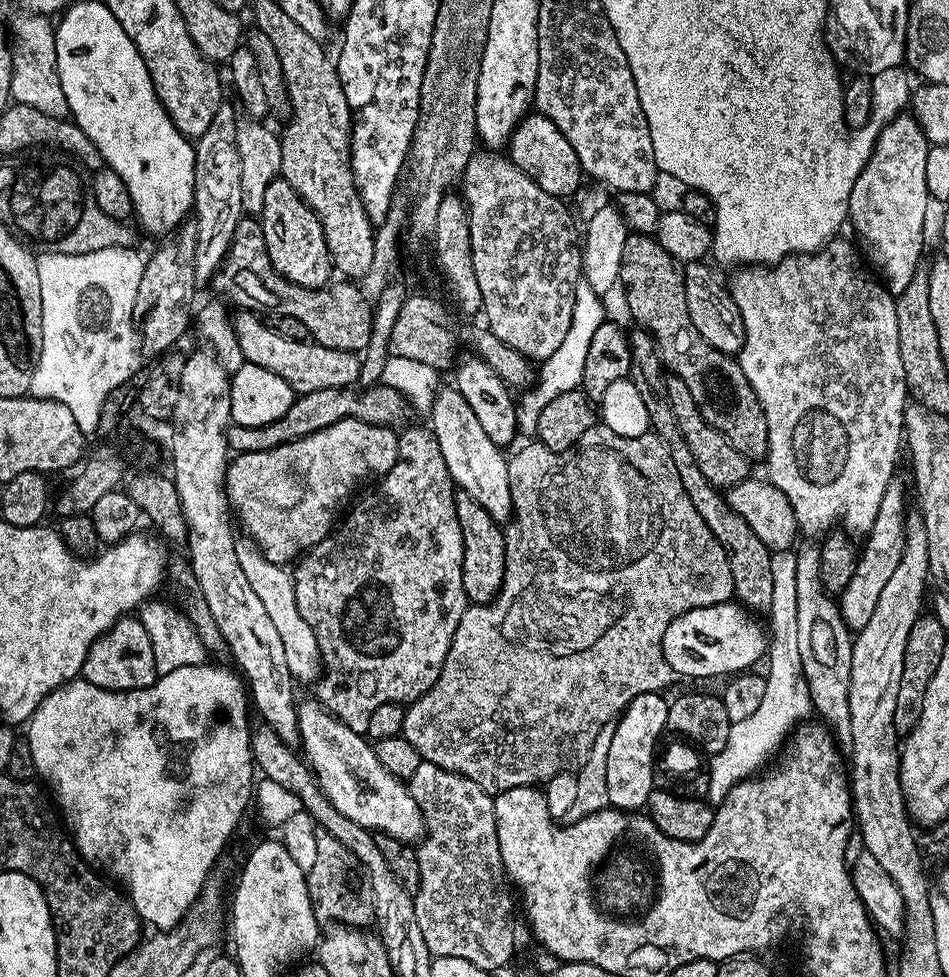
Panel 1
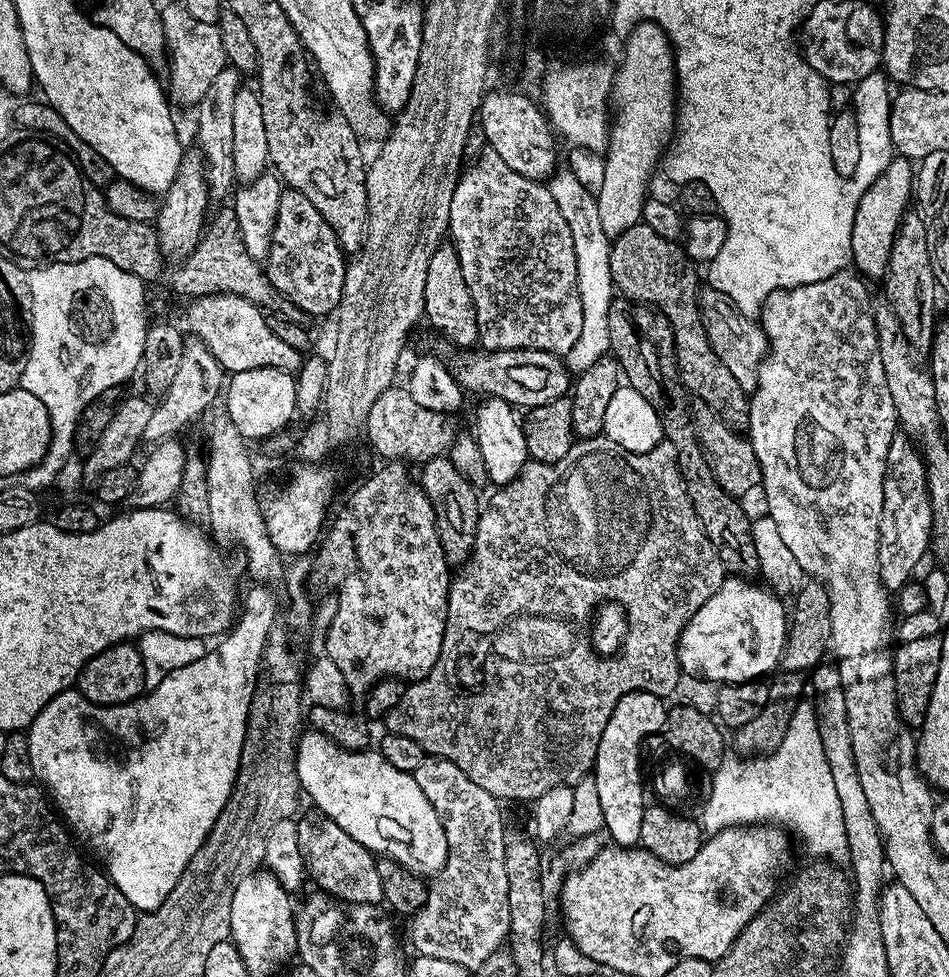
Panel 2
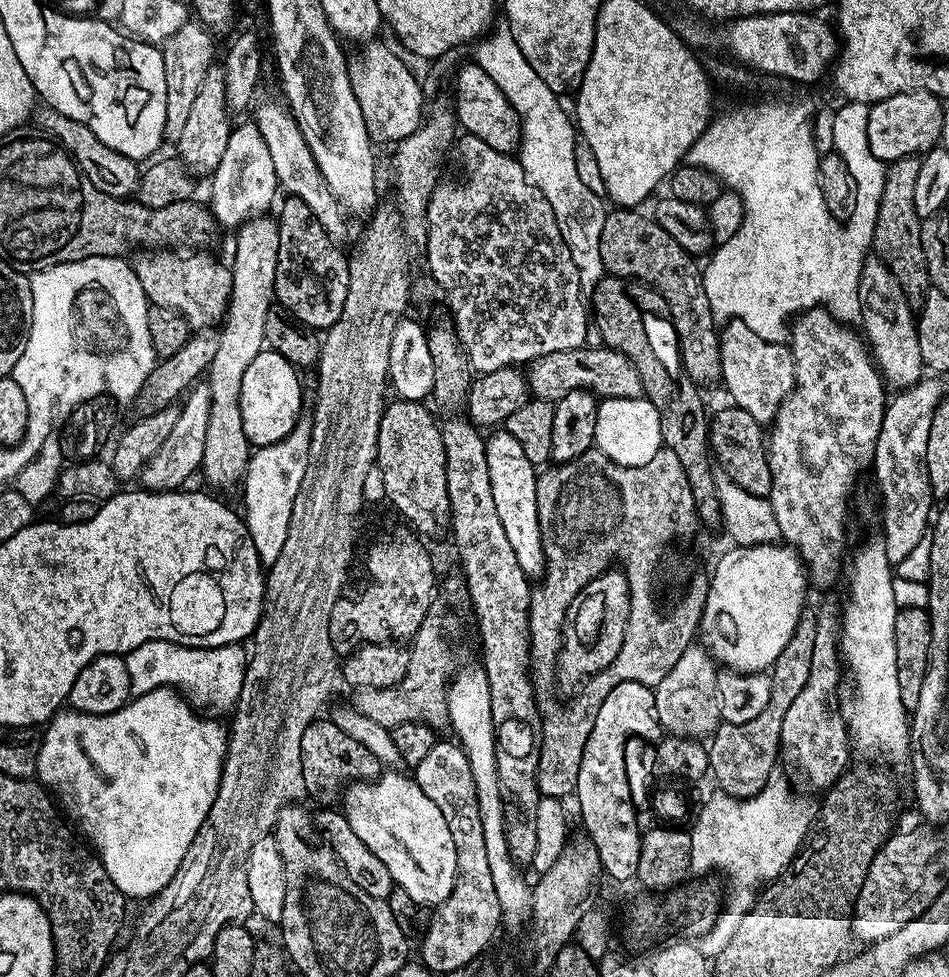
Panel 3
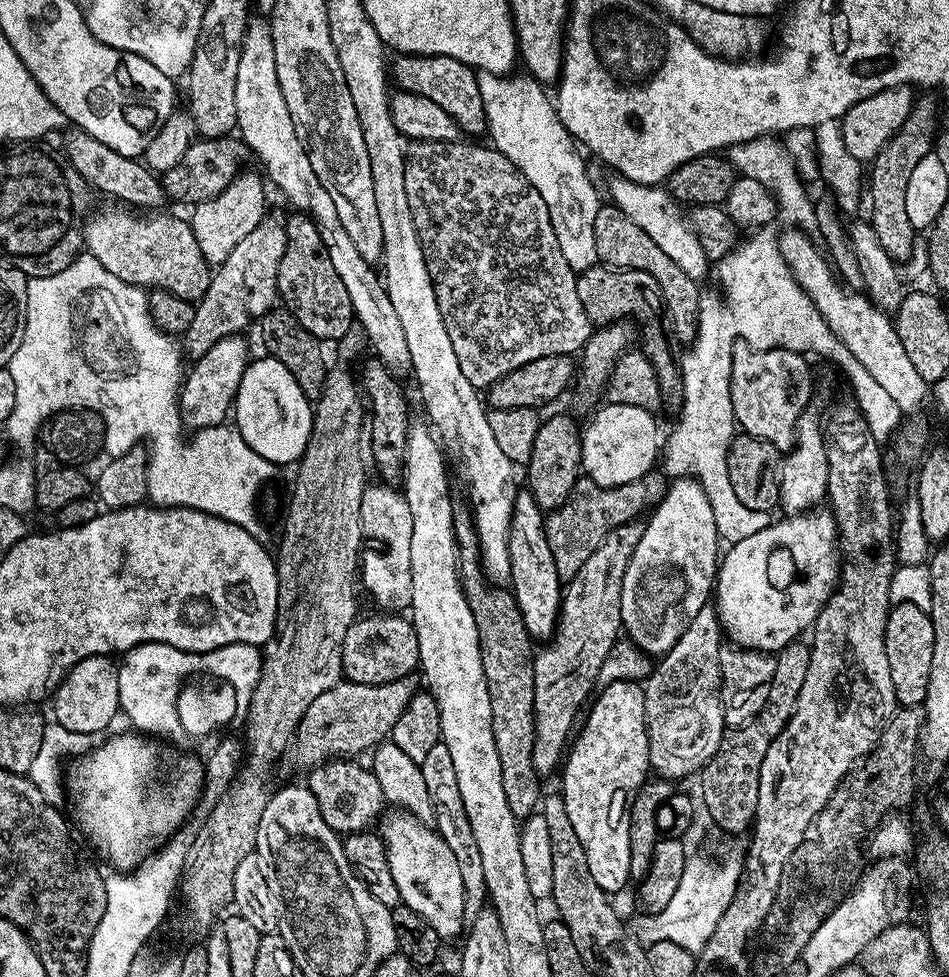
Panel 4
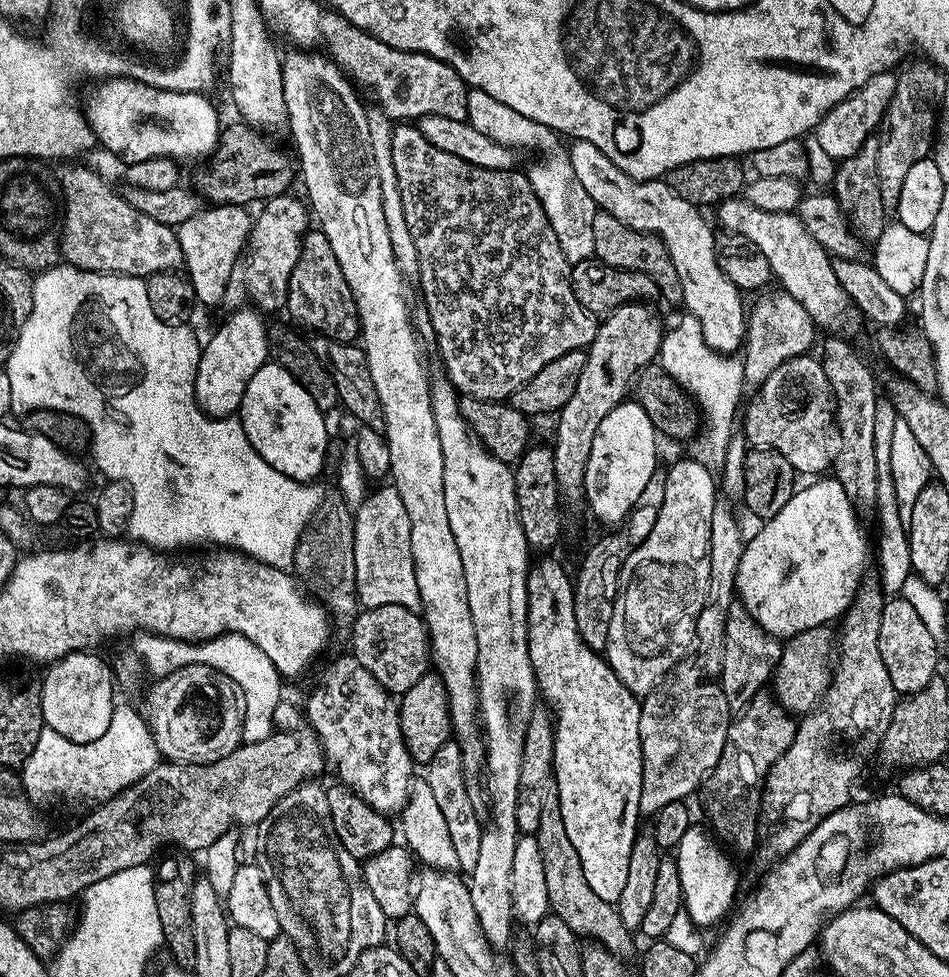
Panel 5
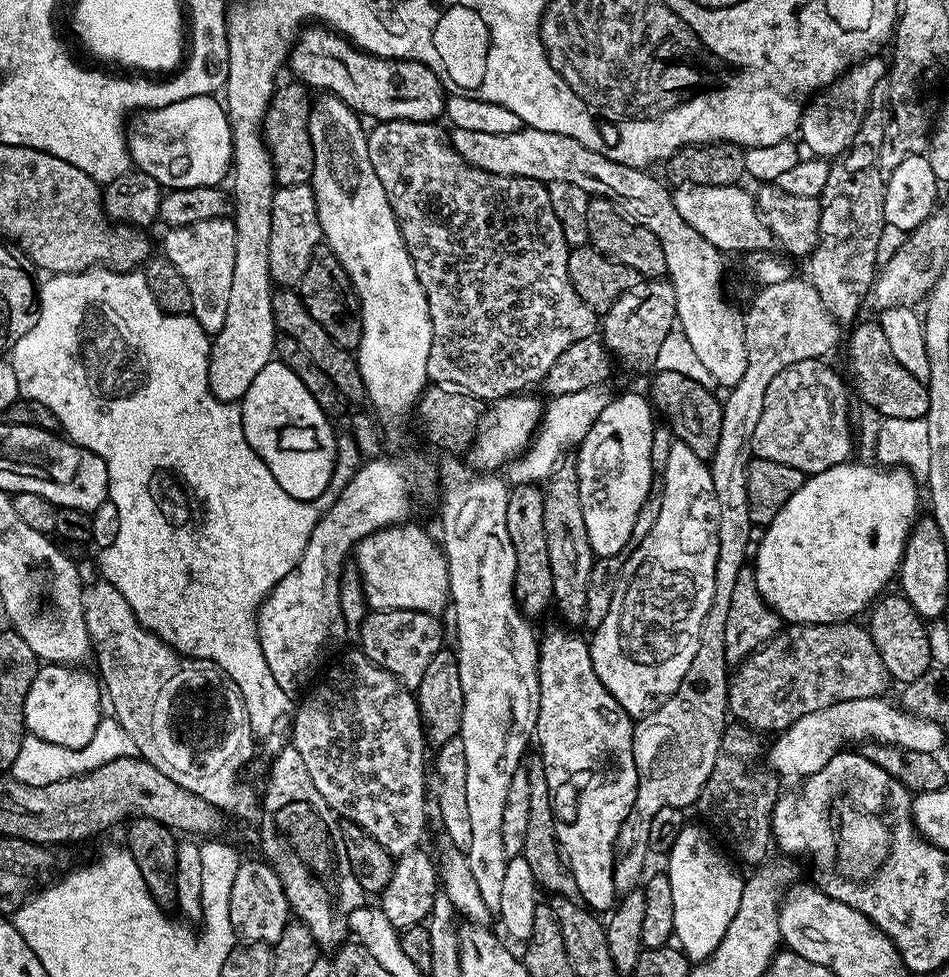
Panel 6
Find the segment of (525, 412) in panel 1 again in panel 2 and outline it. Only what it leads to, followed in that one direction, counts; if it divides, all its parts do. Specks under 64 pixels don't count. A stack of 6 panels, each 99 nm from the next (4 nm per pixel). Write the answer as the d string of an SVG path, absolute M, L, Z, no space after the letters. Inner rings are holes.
M567 166L561 167L547 181L547 186L554 202L558 202L558 210L562 210L562 218L566 218L566 226L570 226L570 238L574 238L574 254L578 262L578 294L582 298L582 332L566 354L566 368L569 373L579 374L585 372L597 356L603 356L609 351L608 311L614 299L608 257L610 238L602 230L602 222L598 219L596 197L582 188Z

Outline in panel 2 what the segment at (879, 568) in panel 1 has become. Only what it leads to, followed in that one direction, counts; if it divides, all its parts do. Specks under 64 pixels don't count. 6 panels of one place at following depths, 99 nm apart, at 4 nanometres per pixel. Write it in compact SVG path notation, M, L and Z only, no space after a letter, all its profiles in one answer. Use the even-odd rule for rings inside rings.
M897 434L893 437L892 441L890 442L890 448L888 453L886 454L886 466L888 469L884 471L884 489L882 490L882 498L884 501L882 502L882 522L880 523L880 579L884 581L885 589L888 590L899 590L904 587L905 584L909 583L913 579L912 571L914 570L914 566L917 564L918 561L925 559L929 555L930 552L930 537L932 536L932 503L928 498L928 475L926 474L926 470L924 469L924 457L917 445L913 443L911 439L907 435L904 434Z

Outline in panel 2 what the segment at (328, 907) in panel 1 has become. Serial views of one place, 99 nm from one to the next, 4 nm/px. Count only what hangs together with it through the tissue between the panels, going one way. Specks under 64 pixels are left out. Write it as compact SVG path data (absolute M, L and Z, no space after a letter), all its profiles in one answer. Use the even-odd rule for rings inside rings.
M301 811L296 820L298 846L306 853L306 868L309 875L316 879L316 886L336 900L346 904L374 904L383 901L382 881L378 879L377 857L362 842L354 842L334 818L325 812Z

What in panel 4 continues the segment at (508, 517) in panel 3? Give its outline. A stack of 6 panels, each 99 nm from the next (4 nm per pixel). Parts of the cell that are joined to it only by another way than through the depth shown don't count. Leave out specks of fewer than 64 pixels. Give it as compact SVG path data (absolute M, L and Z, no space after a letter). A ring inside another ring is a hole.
M521 491L512 508L512 530L508 539L512 571L510 590L520 608L526 630L537 641L547 641L555 633L562 603L562 581L556 569L554 554L550 554L550 542L544 533L545 523L545 513L536 505L531 492Z

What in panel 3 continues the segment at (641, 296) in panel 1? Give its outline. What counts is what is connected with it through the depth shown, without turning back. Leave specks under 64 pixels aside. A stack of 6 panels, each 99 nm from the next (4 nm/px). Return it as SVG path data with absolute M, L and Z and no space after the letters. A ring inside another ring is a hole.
M612 210L608 214L612 220L604 217L608 228L602 226L600 239L605 273L621 276L623 280L638 280L662 294L662 298L666 298L675 339L680 339L679 363L695 373L698 380L700 375L701 385L716 384L721 379L721 333L718 331L717 317L712 314L710 298L706 298L704 293L704 273L697 257L682 250L682 246L678 246L678 242L674 242L666 230L656 225L655 219L648 217L647 220L640 210Z

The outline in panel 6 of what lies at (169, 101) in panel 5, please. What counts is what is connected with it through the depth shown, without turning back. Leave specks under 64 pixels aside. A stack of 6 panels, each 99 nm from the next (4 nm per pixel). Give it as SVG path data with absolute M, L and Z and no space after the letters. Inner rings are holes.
M215 95L182 98L182 102L170 102L161 108L149 108L131 117L126 128L128 154L131 163L139 171L150 174L161 189L197 188L198 186L217 187L224 175L229 175L234 164L232 127L228 124L225 105Z

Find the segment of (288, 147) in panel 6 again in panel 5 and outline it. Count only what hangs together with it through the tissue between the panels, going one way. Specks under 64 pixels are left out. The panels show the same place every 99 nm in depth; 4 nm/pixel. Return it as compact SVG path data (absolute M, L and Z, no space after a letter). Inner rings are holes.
M243 122L235 123L221 131L212 155L201 163L204 165L196 172L195 191L213 205L248 206L251 200L263 202L285 195L291 189L288 187L292 184L292 172L294 176L293 157L288 157L278 145L271 144L265 133Z

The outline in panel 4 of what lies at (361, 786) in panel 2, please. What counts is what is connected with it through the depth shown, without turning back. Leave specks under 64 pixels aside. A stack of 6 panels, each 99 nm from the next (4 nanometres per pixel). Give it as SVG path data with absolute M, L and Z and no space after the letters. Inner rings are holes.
M396 810L393 813L393 816L388 814L383 817L378 832L388 848L390 874L394 874L400 903L422 914L422 918L426 918L426 922L438 930L440 937L459 937L466 924L466 913L462 870L458 870L458 858L454 858L454 850L446 846L435 827L409 812Z

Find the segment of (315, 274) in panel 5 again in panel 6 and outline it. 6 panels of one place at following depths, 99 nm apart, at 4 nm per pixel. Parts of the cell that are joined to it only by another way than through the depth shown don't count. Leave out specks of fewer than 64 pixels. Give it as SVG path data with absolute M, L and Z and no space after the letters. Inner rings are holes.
M326 246L314 250L310 266L306 266L306 274L302 274L300 279L298 291L310 318L314 318L314 322L318 322L318 326L322 326L322 330L326 330L330 338L334 338L339 348L355 350L360 347L362 338L360 300L352 288L342 262L338 262L338 258Z

